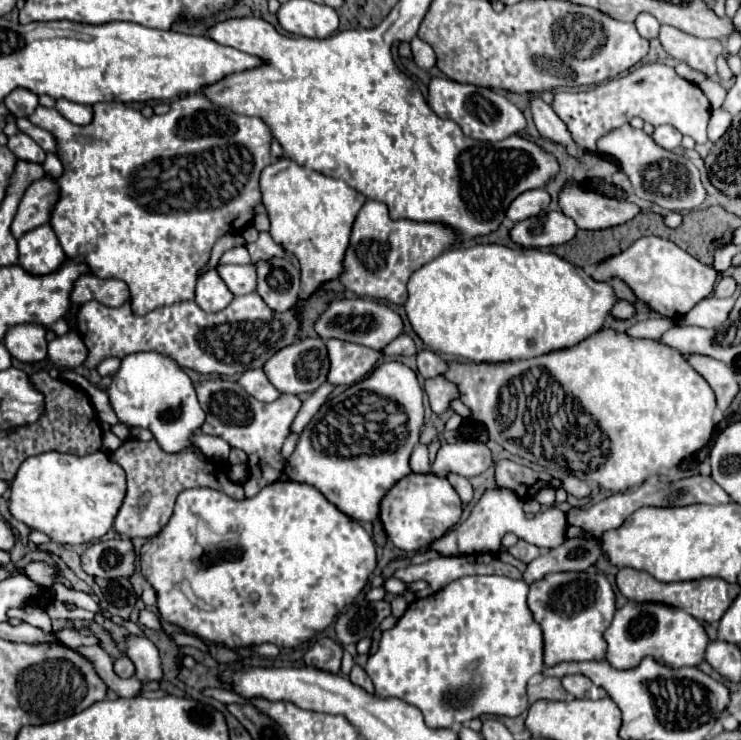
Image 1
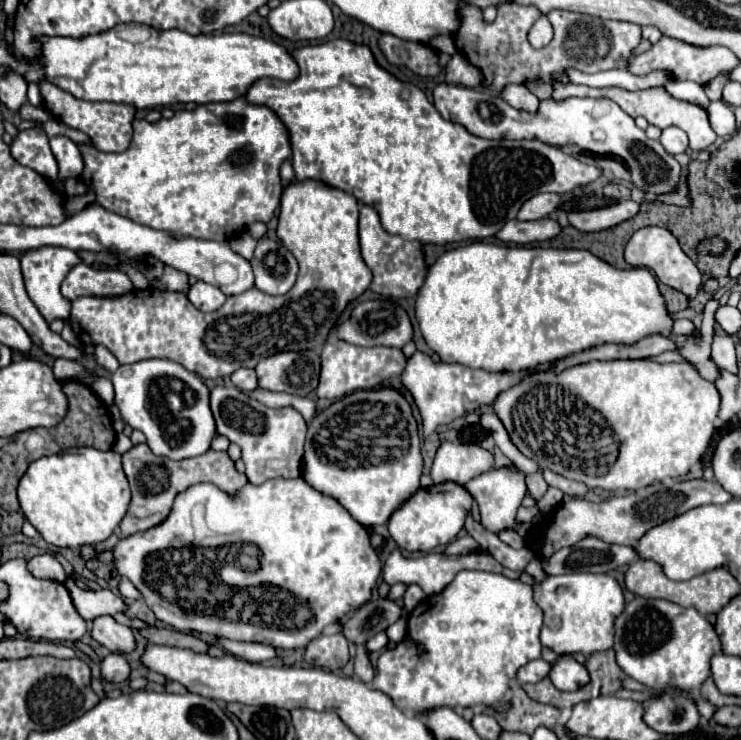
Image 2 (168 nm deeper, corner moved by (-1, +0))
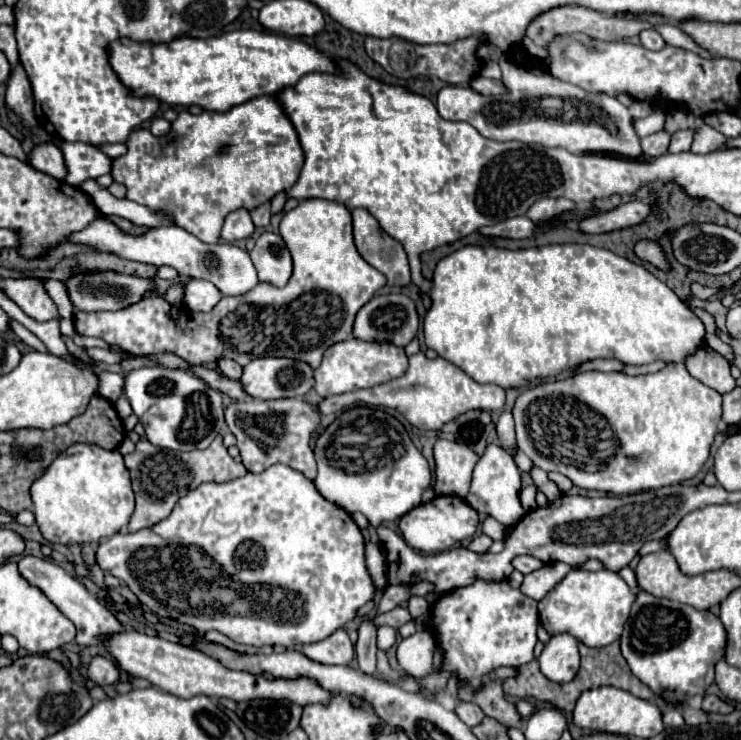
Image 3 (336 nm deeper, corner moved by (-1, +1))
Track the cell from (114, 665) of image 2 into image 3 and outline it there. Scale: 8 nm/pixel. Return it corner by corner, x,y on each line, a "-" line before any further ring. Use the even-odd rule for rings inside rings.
94,657
94,659
90,661
86,673
88,673
88,677
90,677
96,685
100,685
100,687
112,685
112,683
116,683
118,677
120,677
120,671
118,671
116,663
114,663
112,659
108,659
108,657

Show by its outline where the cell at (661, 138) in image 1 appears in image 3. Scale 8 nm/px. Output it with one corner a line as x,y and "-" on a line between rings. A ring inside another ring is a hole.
684,129
684,131
676,131
672,135
672,143
670,143
670,153
682,153
682,151
688,151
690,145
692,145
692,139
694,139
694,131
692,129

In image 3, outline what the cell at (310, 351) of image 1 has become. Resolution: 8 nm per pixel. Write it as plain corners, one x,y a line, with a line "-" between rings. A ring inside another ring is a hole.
260,357
252,359
242,369
240,383
244,385
244,391
248,393
250,399
270,401
282,397
304,397
314,387
314,371
304,361
284,359
284,357

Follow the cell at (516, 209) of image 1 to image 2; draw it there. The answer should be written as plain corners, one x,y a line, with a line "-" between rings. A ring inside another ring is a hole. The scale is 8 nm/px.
536,194
518,212
518,220
540,220
554,212
558,206
558,194

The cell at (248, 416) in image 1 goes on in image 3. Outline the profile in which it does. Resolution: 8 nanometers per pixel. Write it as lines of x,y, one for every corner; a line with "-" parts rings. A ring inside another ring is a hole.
276,399
276,401
238,401
224,411
230,431
238,439
242,463
250,473
262,473
274,463
286,463
292,469
304,473
308,479
316,477
314,451
310,437
320,425
320,413
304,399

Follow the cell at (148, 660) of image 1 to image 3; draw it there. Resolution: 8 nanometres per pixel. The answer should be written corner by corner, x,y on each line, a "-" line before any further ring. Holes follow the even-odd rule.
26,555
18,561
18,569
20,569
20,577
24,577
30,585
36,585
36,589
40,589
76,625
78,633
74,637
74,643
98,645
104,635
112,635
122,629
120,621
110,613
110,609
106,609
80,581
76,581
72,575
68,575
62,567
58,567
46,559

